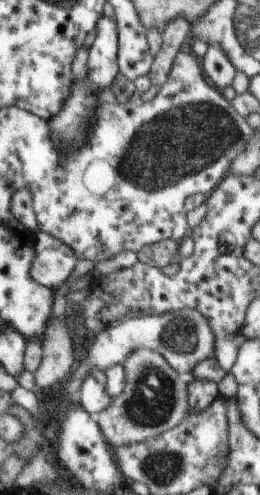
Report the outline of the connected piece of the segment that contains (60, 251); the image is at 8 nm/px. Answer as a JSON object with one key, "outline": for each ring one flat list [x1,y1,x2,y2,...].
{"outline":[[35,232,35,260,32,280,46,288,56,289,68,277,75,265,76,254,69,246,45,232]]}

